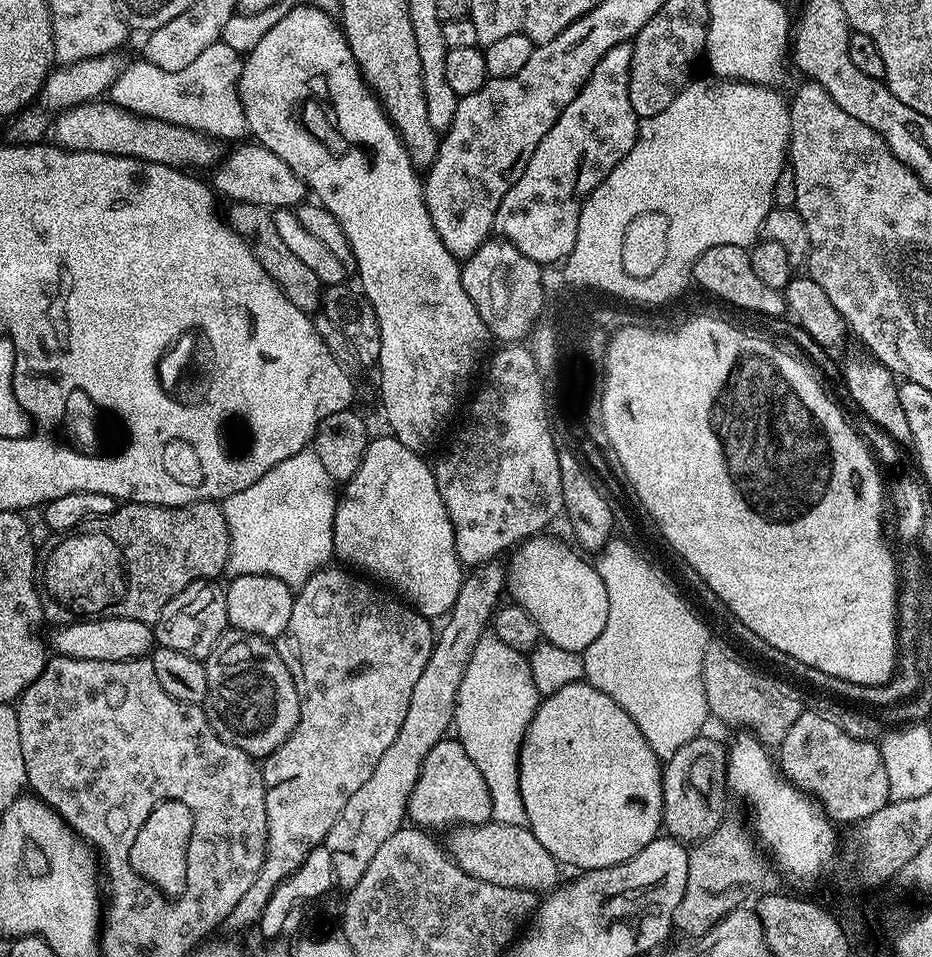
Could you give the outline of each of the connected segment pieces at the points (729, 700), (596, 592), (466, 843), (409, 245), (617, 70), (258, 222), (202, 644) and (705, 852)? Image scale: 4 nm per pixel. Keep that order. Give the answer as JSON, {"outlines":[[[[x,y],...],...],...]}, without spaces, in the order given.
{"outlines":[[[[709,639],[702,658],[702,682],[709,713],[724,724],[749,724],[751,731],[768,746],[779,746],[782,738],[806,711],[800,692],[792,684],[751,668],[724,640]]],[[[548,535],[532,536],[507,557],[506,592],[532,615],[545,641],[583,653],[606,627],[606,614],[610,614],[608,591],[591,559],[583,560],[572,544],[573,549]]],[[[489,822],[458,828],[448,835],[446,851],[452,861],[466,870],[466,874],[482,882],[490,882],[494,886],[525,888],[537,894],[547,894],[561,883],[561,865],[549,854],[546,846],[542,846],[542,842],[534,838],[527,826]]],[[[298,6],[290,10],[270,30],[266,30],[262,42],[254,46],[254,50],[243,57],[242,67],[240,70],[240,101],[242,110],[246,114],[246,122],[251,139],[260,144],[266,150],[278,154],[298,178],[302,178],[305,189],[312,192],[315,199],[334,218],[338,218],[338,226],[346,234],[346,238],[352,247],[352,258],[354,269],[360,275],[359,291],[366,297],[368,304],[372,307],[372,312],[378,318],[378,330],[382,334],[382,350],[380,351],[380,404],[384,407],[384,420],[388,423],[387,431],[395,436],[402,446],[418,453],[425,451],[424,447],[439,434],[444,428],[444,423],[452,416],[452,411],[456,408],[456,387],[464,384],[468,380],[468,375],[476,368],[476,363],[480,360],[480,351],[487,346],[490,341],[488,328],[482,322],[478,310],[474,310],[474,302],[470,302],[470,294],[462,286],[460,277],[461,261],[446,250],[442,238],[438,238],[438,230],[434,230],[430,210],[424,201],[424,186],[422,183],[421,173],[413,166],[410,154],[406,146],[400,141],[400,136],[396,133],[396,127],[388,121],[384,108],[380,105],[375,94],[365,82],[364,76],[360,73],[360,67],[356,64],[354,54],[350,50],[348,40],[344,37],[344,30],[339,23],[329,13],[314,6]]],[[[631,43],[606,50],[574,102],[562,110],[558,122],[538,142],[522,178],[510,186],[498,206],[495,231],[538,265],[563,261],[574,250],[584,199],[634,146],[638,117],[630,106],[631,57]]],[[[239,202],[231,205],[228,216],[226,212],[226,222],[233,230],[248,241],[252,252],[258,258],[262,270],[274,278],[274,282],[298,306],[303,312],[312,314],[321,307],[322,304],[322,285],[318,274],[310,270],[290,249],[287,248],[286,242],[278,234],[278,226],[274,226],[272,221],[272,212],[266,210],[261,204],[241,204]]],[[[195,580],[186,586],[162,610],[154,625],[154,640],[161,648],[178,650],[190,654],[195,660],[204,660],[214,650],[218,638],[227,632],[228,611],[226,610],[226,588],[223,583],[211,580]]],[[[728,818],[721,822],[705,840],[695,841],[691,845],[690,851],[688,852],[686,894],[682,898],[682,902],[678,904],[678,910],[674,910],[674,918],[672,919],[673,929],[677,933],[680,931],[684,935],[684,938],[699,938],[703,936],[722,917],[730,914],[730,910],[741,907],[747,901],[744,899],[763,882],[764,860],[760,857],[761,849],[754,839],[753,833],[745,825],[744,828],[738,821]]]]}

